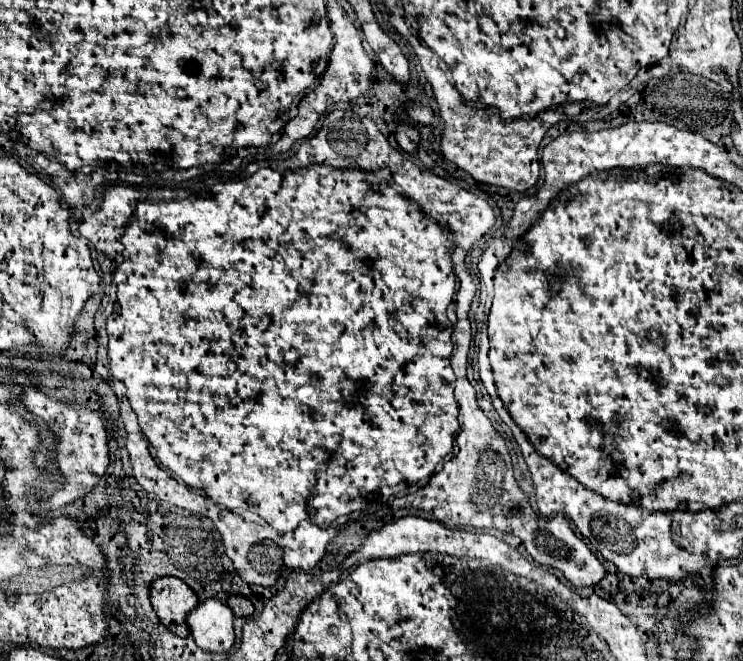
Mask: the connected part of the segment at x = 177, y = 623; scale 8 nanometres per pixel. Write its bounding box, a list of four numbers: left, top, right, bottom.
[151,577,197,637]

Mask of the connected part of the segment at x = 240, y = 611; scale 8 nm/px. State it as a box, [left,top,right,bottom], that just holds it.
[227,595,253,617]

